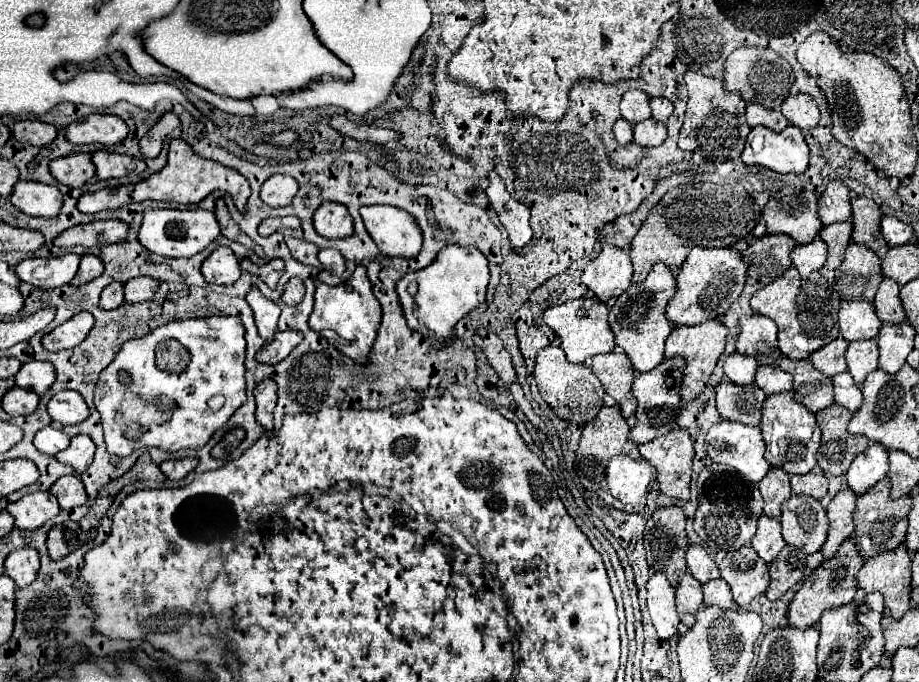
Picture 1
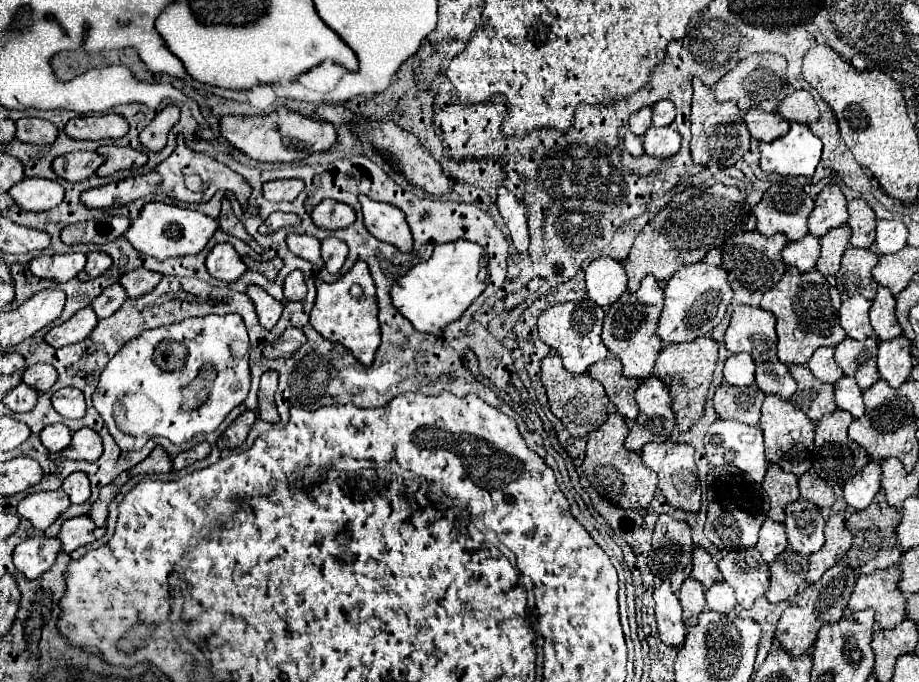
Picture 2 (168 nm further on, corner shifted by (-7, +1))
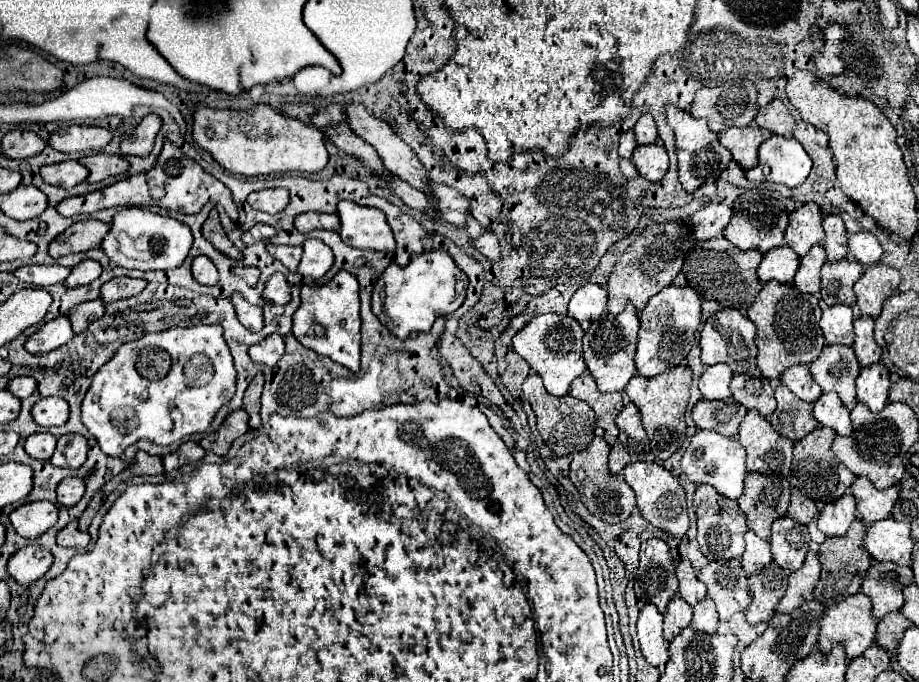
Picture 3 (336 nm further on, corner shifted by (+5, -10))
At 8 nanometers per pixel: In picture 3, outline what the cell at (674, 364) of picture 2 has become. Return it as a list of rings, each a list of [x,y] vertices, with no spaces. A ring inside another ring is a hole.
[[[676,366],[676,368],[660,374],[660,378],[646,380],[646,378],[634,376],[624,388],[628,402],[632,402],[640,412],[640,420],[642,420],[642,426],[648,434],[652,454],[656,456],[658,462],[668,460],[686,440],[686,416],[684,416],[684,412],[686,412],[690,382],[692,382],[692,372],[686,366]]]

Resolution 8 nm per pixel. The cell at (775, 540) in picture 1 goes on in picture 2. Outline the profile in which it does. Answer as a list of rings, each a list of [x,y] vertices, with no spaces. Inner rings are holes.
[[[766,519],[760,529],[760,539],[756,549],[762,553],[762,559],[766,563],[772,563],[784,549],[788,547],[784,523],[776,523],[772,519]]]

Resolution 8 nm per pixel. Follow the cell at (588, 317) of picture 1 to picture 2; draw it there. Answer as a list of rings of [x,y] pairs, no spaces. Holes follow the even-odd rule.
[[[582,299],[576,303],[558,303],[548,307],[538,319],[538,331],[546,345],[550,345],[564,363],[564,369],[570,373],[586,373],[588,367],[596,361],[602,361],[608,355],[606,345],[602,343],[602,323],[604,311],[592,299]]]

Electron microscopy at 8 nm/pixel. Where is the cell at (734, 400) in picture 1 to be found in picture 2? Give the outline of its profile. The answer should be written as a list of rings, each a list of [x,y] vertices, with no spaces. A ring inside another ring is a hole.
[[[722,383],[716,387],[714,407],[722,419],[734,419],[746,425],[758,425],[764,397],[766,395],[754,383],[748,387],[734,387]]]

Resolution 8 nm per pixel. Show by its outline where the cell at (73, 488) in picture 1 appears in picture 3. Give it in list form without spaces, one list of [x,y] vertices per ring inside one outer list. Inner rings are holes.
[[[64,478],[56,490],[58,502],[64,506],[74,506],[82,498],[84,490],[86,490],[86,484],[82,478]]]

